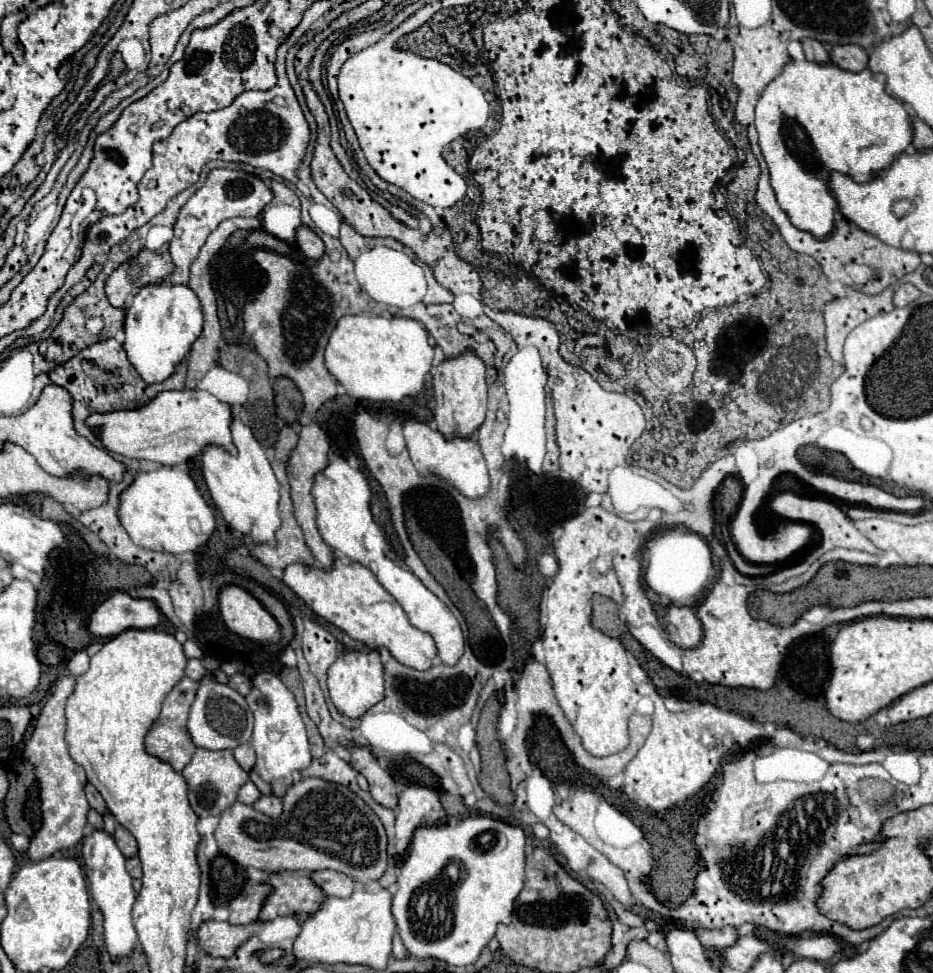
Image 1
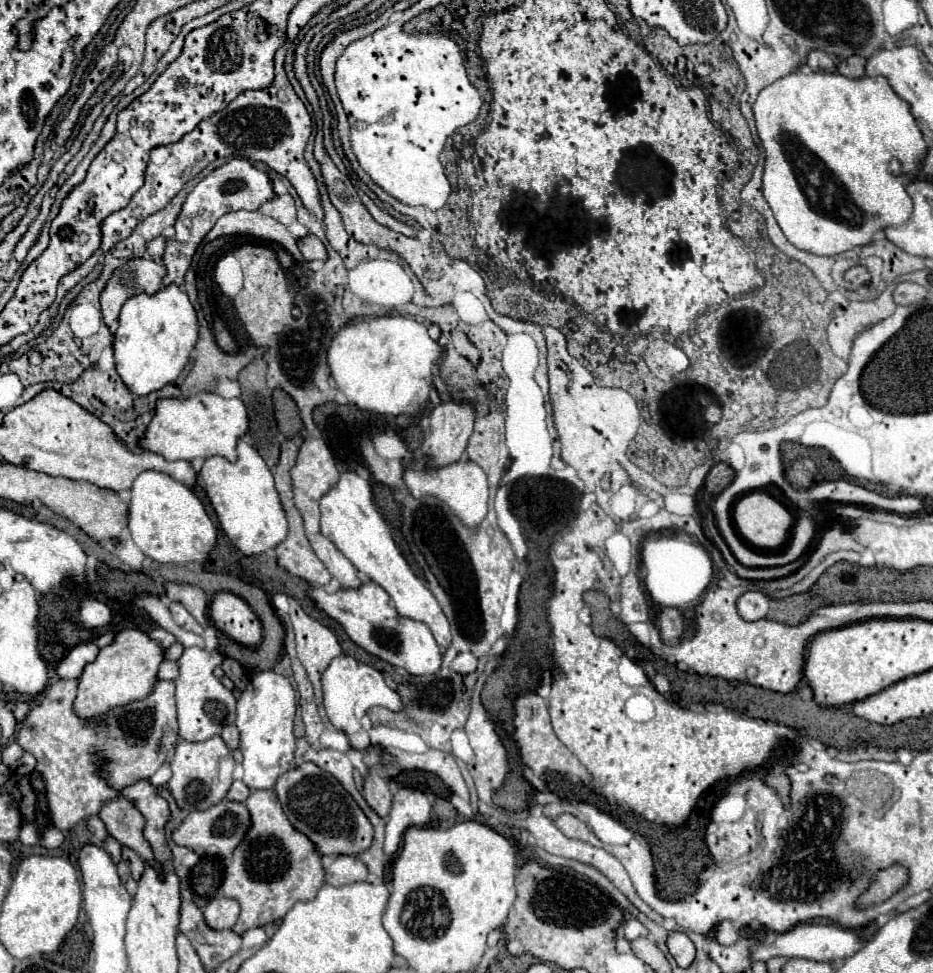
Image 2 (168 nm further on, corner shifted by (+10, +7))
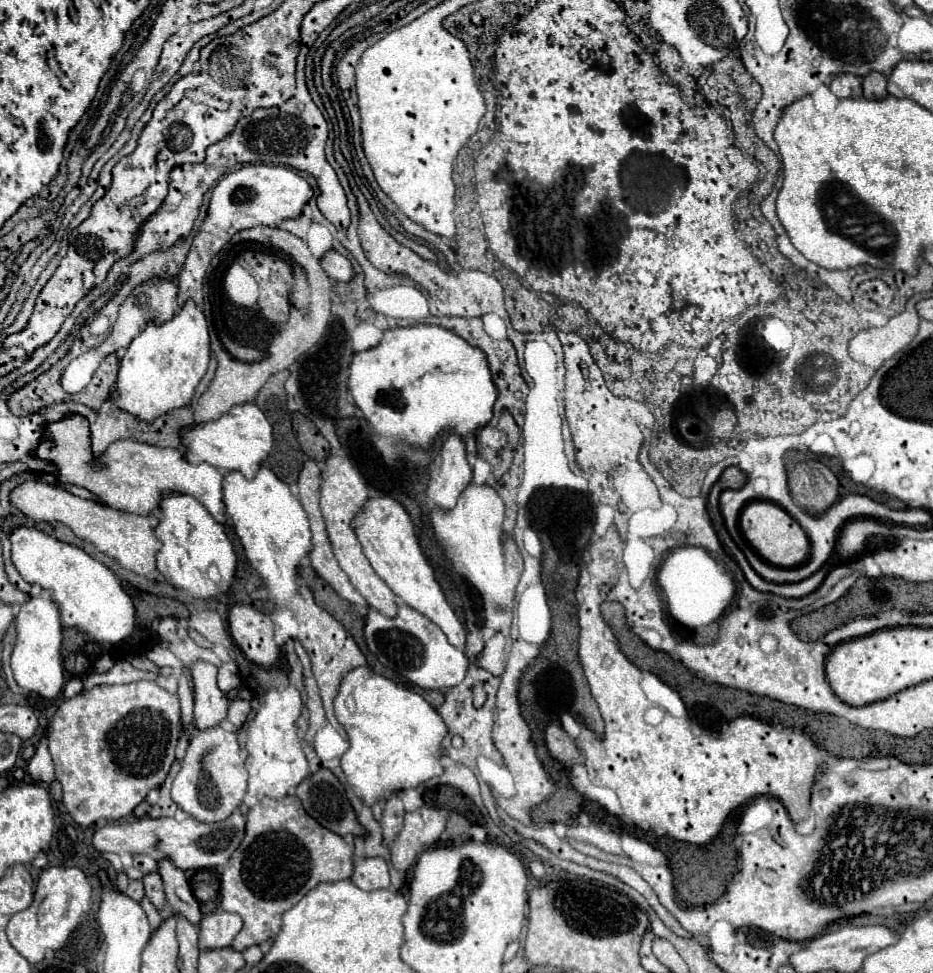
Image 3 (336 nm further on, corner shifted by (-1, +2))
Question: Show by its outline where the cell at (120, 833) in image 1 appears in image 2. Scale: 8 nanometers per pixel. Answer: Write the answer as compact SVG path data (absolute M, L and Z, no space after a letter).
M122 846L122 860L128 862L134 880L138 880L138 878L142 876L142 870L144 870L144 862L142 862L142 858L140 858L134 850L130 850L128 846Z

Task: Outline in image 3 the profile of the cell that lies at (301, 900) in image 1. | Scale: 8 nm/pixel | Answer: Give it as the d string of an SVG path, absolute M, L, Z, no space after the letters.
M263 797L247 813L245 837L231 855L221 873L221 909L237 913L243 919L243 929L233 939L231 947L243 951L275 937L281 929L281 915L299 903L319 883L349 879L353 875L353 843L327 831L311 819L299 797L269 799Z

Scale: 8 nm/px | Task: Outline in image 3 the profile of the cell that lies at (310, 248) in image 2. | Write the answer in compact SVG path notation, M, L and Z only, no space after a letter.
M327 251L327 255L321 259L321 267L325 269L325 273L331 279L335 279L339 283L349 283L353 279L351 261L337 251Z

